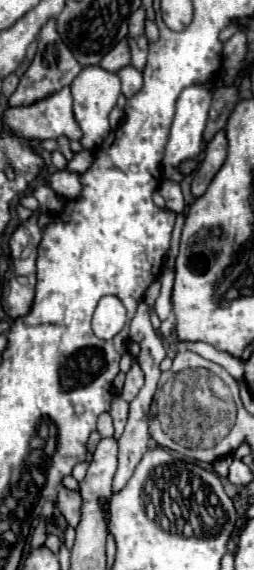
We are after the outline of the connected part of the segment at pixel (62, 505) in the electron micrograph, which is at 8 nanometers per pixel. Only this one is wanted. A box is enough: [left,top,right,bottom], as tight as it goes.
[56,485,80,527]

